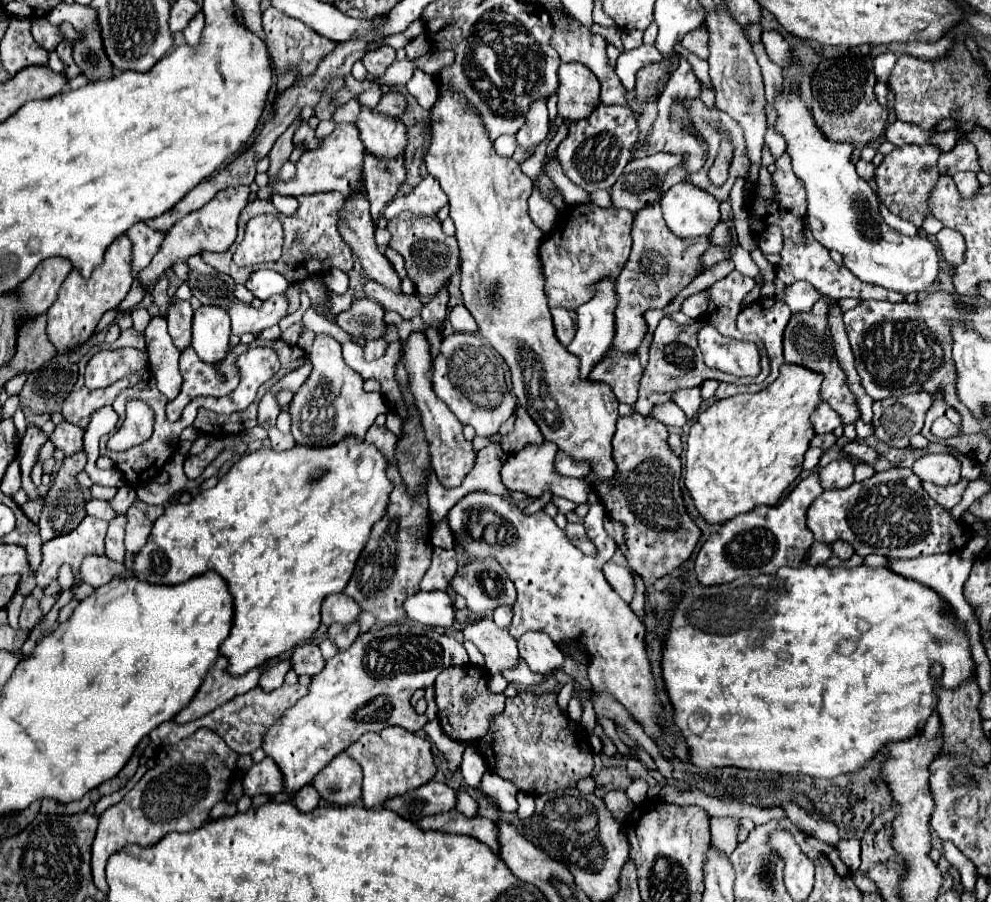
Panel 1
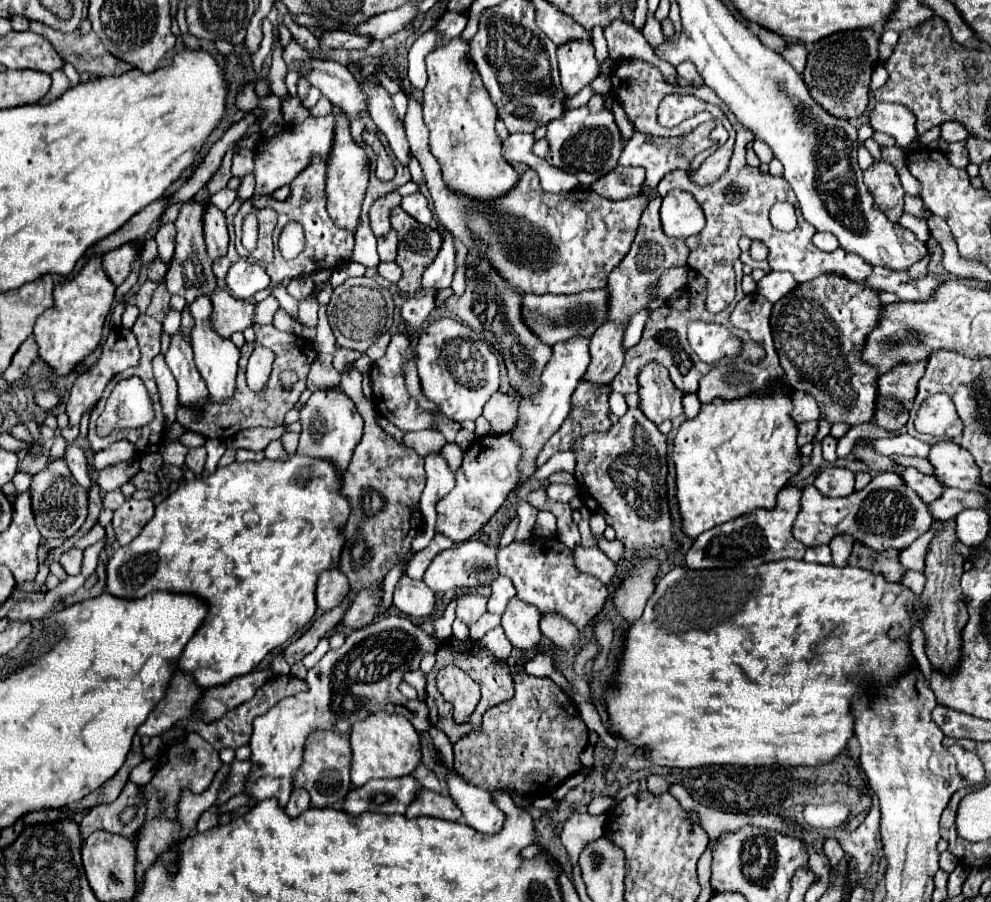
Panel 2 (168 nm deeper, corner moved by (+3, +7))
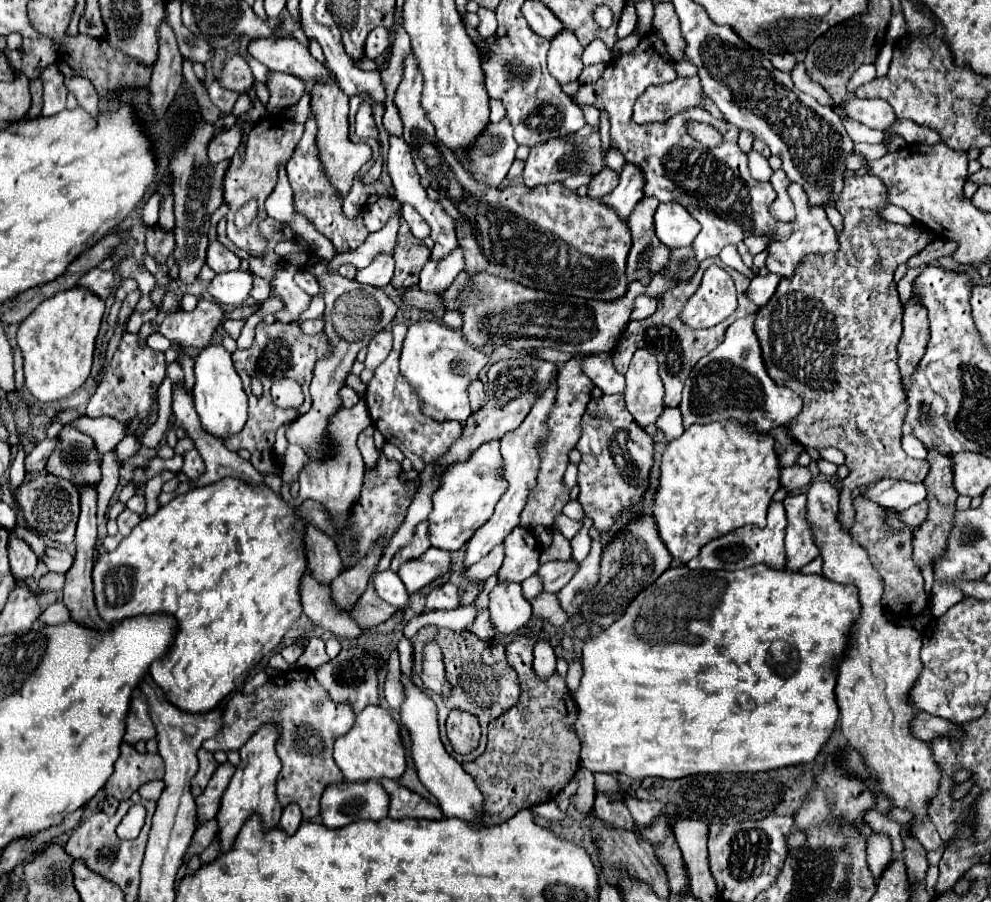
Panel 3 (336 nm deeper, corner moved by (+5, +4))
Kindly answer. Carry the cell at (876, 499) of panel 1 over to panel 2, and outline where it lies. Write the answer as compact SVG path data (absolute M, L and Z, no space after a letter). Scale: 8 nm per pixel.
M882 472L876 474L862 492L852 492L844 498L824 498L816 486L804 486L800 512L792 526L792 532L794 538L806 548L828 544L838 534L850 534L854 536L854 540L860 540L872 550L882 552L888 548L904 550L924 532L928 532L930 524L932 516L918 494L914 494L914 490L910 490L896 472Z

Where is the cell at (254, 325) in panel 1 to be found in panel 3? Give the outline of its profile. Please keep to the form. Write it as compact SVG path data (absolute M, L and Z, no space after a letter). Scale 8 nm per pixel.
M200 299L196 309L186 313L168 313L160 323L160 333L182 347L204 349L210 345L216 329L224 323L222 307L212 299Z

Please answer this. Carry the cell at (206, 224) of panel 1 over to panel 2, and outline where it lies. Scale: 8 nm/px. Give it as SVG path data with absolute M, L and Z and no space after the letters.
M210 204L204 214L204 238L206 238L208 256L212 260L226 256L228 252L226 218L224 218L224 212L220 212L214 204Z

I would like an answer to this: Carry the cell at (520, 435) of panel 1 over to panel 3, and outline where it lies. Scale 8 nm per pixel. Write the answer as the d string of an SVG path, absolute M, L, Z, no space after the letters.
M480 381L472 383L470 385L470 405L472 405L472 411L480 411L480 407L484 407L486 403L486 393L484 393L484 385Z

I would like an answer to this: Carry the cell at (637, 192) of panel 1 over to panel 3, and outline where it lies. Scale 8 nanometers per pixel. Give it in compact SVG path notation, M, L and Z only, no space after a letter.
M604 167L592 181L588 183L588 197L604 197L612 193L612 189L618 185L618 173L610 167Z

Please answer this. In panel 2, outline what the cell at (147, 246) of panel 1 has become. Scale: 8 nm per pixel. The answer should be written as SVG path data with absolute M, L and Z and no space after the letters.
M124 244L124 246L104 254L102 262L104 262L104 270L106 270L106 276L110 278L110 282L120 286L126 280L134 258L136 258L136 246L134 244Z

